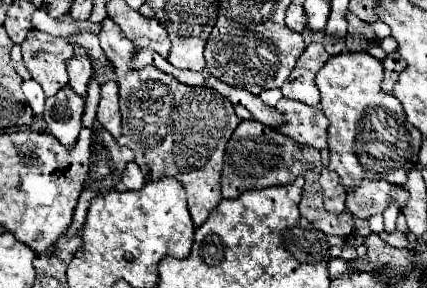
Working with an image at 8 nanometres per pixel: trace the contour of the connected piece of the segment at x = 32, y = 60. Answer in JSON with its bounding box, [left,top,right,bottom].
[20,30,74,96]

